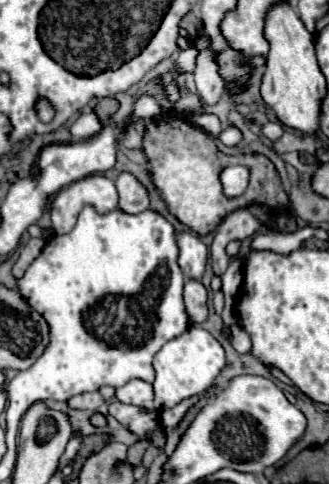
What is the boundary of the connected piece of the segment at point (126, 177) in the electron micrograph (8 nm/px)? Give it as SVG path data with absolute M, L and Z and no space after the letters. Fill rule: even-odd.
M122 172L116 178L116 188L120 194L120 204L118 204L120 210L124 210L128 214L138 214L148 208L148 204L150 204L148 190L138 182L138 178L134 174Z

